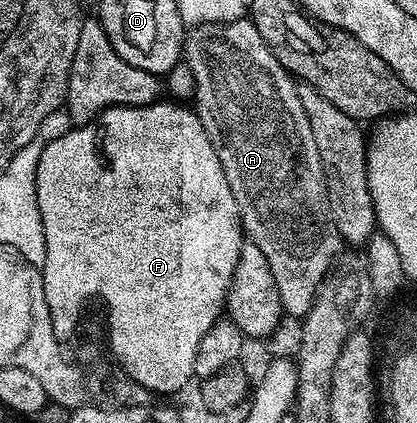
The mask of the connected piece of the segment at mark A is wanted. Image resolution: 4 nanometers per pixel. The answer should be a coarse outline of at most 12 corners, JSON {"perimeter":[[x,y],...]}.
{"perimeter":[[250,19],[191,28],[192,108],[285,316],[339,256],[298,85]]}

